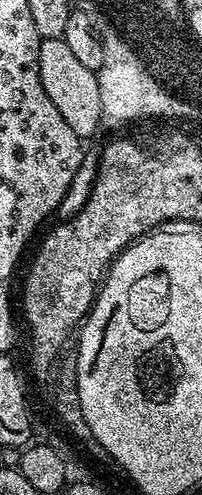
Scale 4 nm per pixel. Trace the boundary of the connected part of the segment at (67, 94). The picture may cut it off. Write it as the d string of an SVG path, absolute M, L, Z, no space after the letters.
M64 39L41 40L38 54L38 70L42 78L42 90L46 90L46 98L54 102L58 114L82 138L92 136L102 128L101 110L102 101L99 98L99 84L96 81L97 73L86 70L82 62L66 46Z

